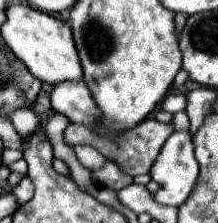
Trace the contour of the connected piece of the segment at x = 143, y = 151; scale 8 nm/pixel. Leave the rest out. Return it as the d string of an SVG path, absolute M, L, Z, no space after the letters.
M147 118L139 124L137 130L133 132L125 132L125 136L119 136L117 140L109 140L109 136L97 136L97 132L93 132L91 128L87 126L81 126L81 124L69 124L65 128L65 142L83 142L83 144L89 144L93 148L97 148L105 158L117 162L121 166L121 170L125 174L131 174L131 176L137 176L137 174L145 174L151 170L157 154L161 152L161 146L165 144L165 140L175 132L175 126L169 122L169 124L163 124L163 122L157 122L155 118Z

